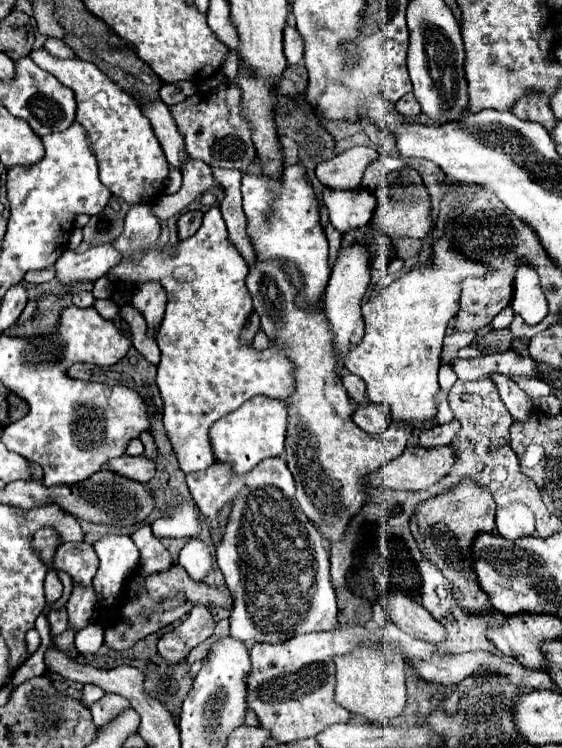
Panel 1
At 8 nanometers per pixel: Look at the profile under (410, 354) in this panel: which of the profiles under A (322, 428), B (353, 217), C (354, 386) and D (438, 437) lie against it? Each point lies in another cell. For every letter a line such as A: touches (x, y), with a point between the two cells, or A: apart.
A: touches (403, 426)
B: apart
C: touches (362, 379)
D: touches (428, 429)

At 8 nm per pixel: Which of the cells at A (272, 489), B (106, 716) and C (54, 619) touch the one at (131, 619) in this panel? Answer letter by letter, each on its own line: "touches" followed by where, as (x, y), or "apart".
A: touches (232, 598)
B: apart
C: apart

